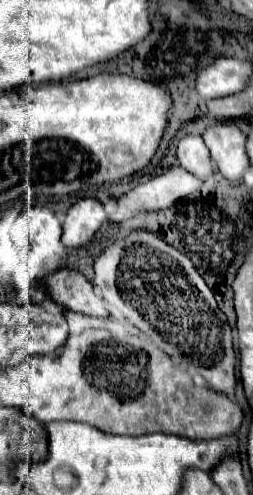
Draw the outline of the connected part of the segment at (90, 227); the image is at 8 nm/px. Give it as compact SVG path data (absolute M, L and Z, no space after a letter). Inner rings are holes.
M89 198L77 202L75 206L69 208L65 216L61 242L69 248L79 248L87 244L93 238L93 234L99 230L99 226L105 222L105 218L107 214L97 200Z

